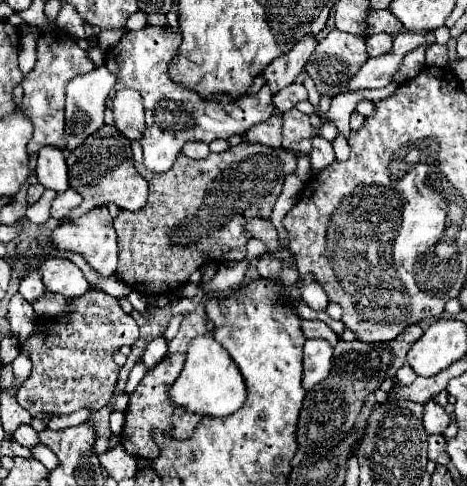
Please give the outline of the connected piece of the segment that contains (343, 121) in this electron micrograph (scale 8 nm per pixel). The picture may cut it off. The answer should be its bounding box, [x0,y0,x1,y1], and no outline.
[325,82,398,138]

